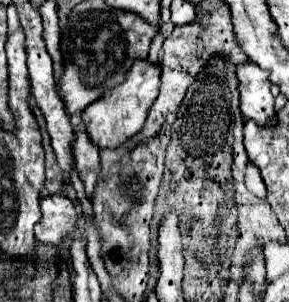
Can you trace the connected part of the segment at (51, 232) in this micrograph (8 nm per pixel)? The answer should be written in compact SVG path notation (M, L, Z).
M45 196L41 198L41 220L35 224L35 238L43 244L59 244L63 236L73 232L77 214L75 214L75 204L63 196Z

